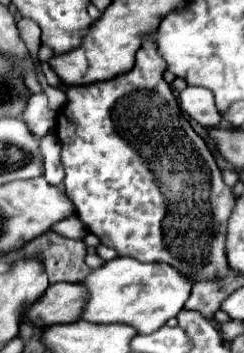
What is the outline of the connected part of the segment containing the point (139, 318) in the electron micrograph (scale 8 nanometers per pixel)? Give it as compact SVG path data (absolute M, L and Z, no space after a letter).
M113 258L101 268L91 270L91 274L79 284L89 292L81 320L95 324L129 324L137 334L151 334L169 318L177 316L191 292L191 280L181 276L175 268L159 262L145 264L133 258Z

